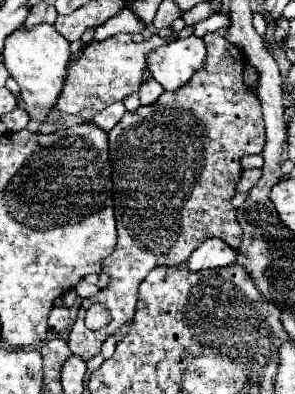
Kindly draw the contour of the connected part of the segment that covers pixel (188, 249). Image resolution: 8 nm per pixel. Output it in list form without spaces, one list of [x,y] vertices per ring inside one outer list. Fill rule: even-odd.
[[[222,27],[214,33],[204,35],[206,45],[206,61],[200,71],[192,75],[188,85],[180,87],[176,93],[164,91],[156,105],[148,105],[146,113],[130,113],[116,123],[116,127],[108,133],[110,137],[110,161],[112,161],[112,197],[114,197],[114,215],[118,229],[116,249],[102,261],[102,273],[110,277],[108,287],[98,291],[94,297],[82,299],[78,319],[70,329],[68,345],[74,355],[90,359],[100,353],[102,343],[114,335],[122,325],[130,323],[136,313],[138,303],[138,287],[150,273],[150,269],[158,265],[180,265],[188,261],[196,245],[208,237],[218,237],[234,249],[240,247],[242,229],[236,219],[236,209],[232,207],[232,197],[236,195],[236,183],[242,175],[240,159],[246,155],[262,153],[266,137],[264,137],[264,121],[262,107],[258,97],[248,89],[244,89],[242,71],[246,67],[246,57],[242,49],[232,45],[226,39],[228,27]],[[104,303],[110,311],[112,321],[106,329],[90,331],[84,325],[84,313],[90,305]]]

